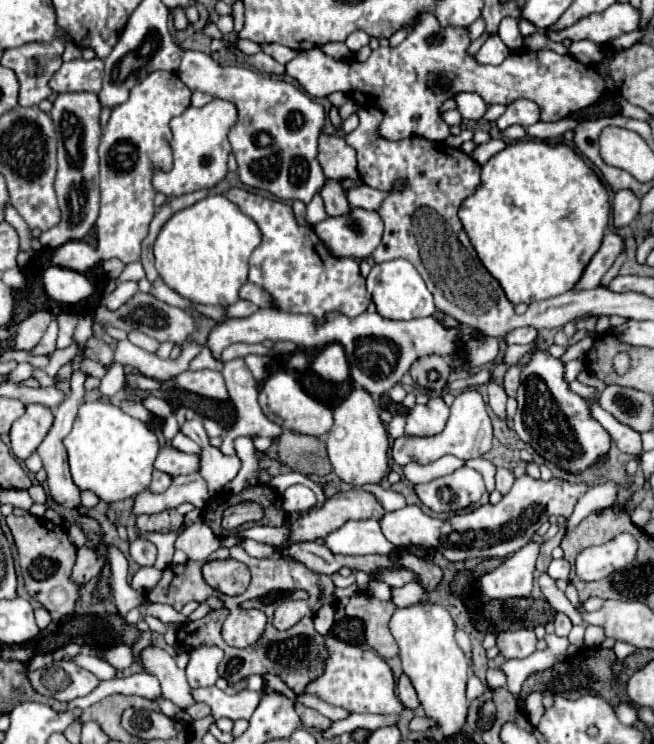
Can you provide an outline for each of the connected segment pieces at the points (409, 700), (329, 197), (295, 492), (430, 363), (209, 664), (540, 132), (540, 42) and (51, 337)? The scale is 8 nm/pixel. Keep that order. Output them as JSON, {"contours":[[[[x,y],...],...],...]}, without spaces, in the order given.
{"contours":[[[[402,675],[402,677],[398,679],[396,691],[398,691],[398,697],[400,697],[400,701],[404,703],[404,707],[408,707],[408,709],[420,707],[418,695],[416,695],[416,691],[414,691],[414,687],[412,687],[412,683],[410,683],[410,679],[408,679],[406,675]]],[[[328,179],[326,185],[322,187],[320,195],[322,195],[322,199],[324,199],[324,205],[326,205],[326,213],[328,213],[328,215],[348,213],[350,205],[348,205],[348,201],[346,201],[346,193],[344,193],[340,181]]],[[[292,485],[282,493],[282,507],[286,513],[310,509],[316,503],[316,495],[304,485]]],[[[436,355],[420,357],[410,369],[410,375],[416,381],[416,385],[420,385],[432,393],[444,391],[450,373],[452,373],[450,363],[446,363],[446,359],[436,357]]],[[[200,647],[190,653],[190,663],[186,667],[188,683],[192,689],[212,687],[218,681],[218,663],[222,661],[224,651],[218,647]]],[[[560,119],[554,123],[538,121],[530,127],[526,127],[526,133],[528,133],[528,137],[534,137],[534,139],[554,139],[554,137],[564,135],[568,129],[574,129],[574,127],[576,127],[574,119]]],[[[540,29],[540,31],[536,31],[536,33],[534,33],[534,35],[530,35],[530,37],[524,37],[524,49],[526,49],[526,51],[552,49],[552,51],[556,51],[556,53],[566,53],[566,51],[568,51],[562,43],[552,41],[552,39],[542,31],[542,29]]],[[[52,321],[48,331],[44,333],[44,337],[40,339],[40,343],[30,353],[32,355],[52,355],[56,351],[56,337],[58,337],[58,325],[56,325],[56,321]]]]}

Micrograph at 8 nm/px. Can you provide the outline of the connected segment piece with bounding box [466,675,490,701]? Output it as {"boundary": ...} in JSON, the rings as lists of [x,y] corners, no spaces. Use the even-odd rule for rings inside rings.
{"boundary":[[[472,675],[472,677],[468,679],[468,687],[466,687],[466,697],[468,697],[468,701],[484,695],[486,691],[490,691],[490,687],[488,687],[486,683],[480,683],[480,679],[478,679],[476,675]]]}

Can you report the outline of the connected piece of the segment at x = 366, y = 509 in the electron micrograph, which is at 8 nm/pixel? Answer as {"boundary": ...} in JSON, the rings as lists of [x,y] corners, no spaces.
{"boundary":[[[352,489],[346,493],[336,493],[334,497],[330,497],[324,507],[320,509],[312,509],[308,515],[304,515],[302,519],[292,523],[292,533],[288,537],[288,541],[320,541],[326,539],[332,531],[340,529],[346,521],[358,521],[358,519],[380,519],[384,517],[384,507],[382,503],[376,499],[376,495],[368,493],[368,491],[360,491],[360,489]]]}

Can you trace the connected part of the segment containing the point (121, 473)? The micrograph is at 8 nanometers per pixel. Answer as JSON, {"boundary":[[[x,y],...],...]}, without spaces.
{"boundary":[[[104,401],[84,403],[70,435],[64,439],[72,479],[80,489],[90,489],[102,501],[114,503],[134,497],[150,485],[154,459],[160,451],[158,437],[144,421],[126,415],[120,407]]]}

